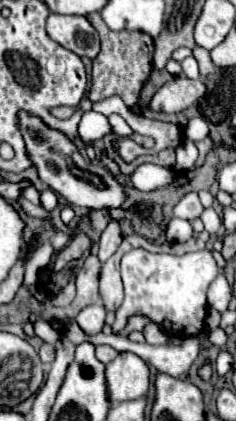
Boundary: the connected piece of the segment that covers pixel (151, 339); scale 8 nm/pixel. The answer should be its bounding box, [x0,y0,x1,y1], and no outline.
[143,323,167,345]

